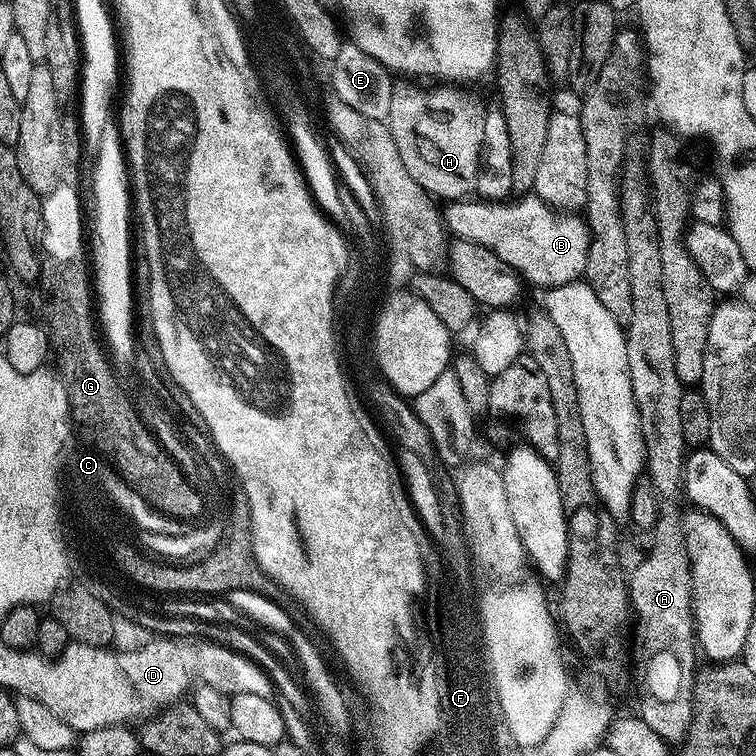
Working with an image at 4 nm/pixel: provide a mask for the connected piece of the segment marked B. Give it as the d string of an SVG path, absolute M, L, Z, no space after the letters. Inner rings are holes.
M535 194L519 197L515 202L517 204L504 204L508 202L480 202L484 204L475 204L472 198L461 198L449 203L443 209L442 219L449 233L454 232L452 234L455 237L473 240L476 244L486 246L494 254L498 254L498 258L502 258L502 262L511 266L527 283L529 280L532 284L541 284L541 289L547 290L579 281L584 274L588 247L592 241L592 233L587 219L580 214L569 214L564 210L557 210ZM520 216L522 219L528 220L528 224L522 225L521 228ZM491 220L493 220L492 233L484 232Z

